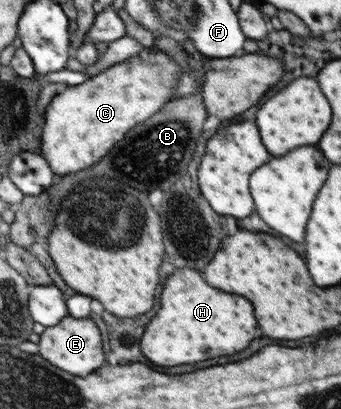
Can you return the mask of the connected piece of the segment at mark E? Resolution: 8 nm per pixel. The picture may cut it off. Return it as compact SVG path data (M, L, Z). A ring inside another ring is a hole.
M68 317L68 321L60 321L60 325L46 329L40 337L40 351L38 353L42 357L48 357L48 361L52 361L52 365L60 365L60 369L64 369L72 375L78 375L78 377L90 375L92 371L96 371L104 363L100 331L96 327L96 323L90 319Z

